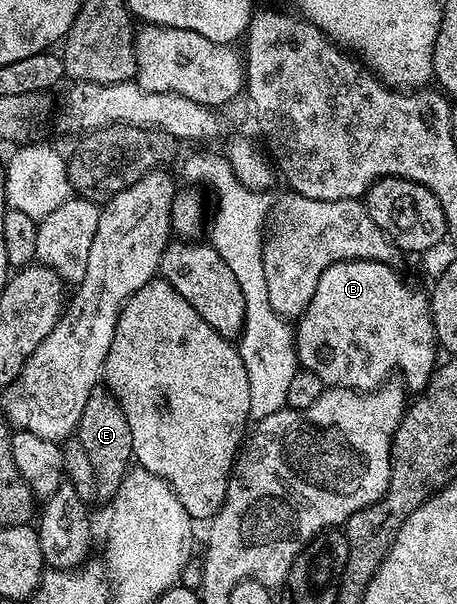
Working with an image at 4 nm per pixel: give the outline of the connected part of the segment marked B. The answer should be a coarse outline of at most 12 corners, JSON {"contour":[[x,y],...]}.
{"contour":[[392,263],[318,277],[298,317],[299,366],[420,393],[438,366],[429,296]]}

